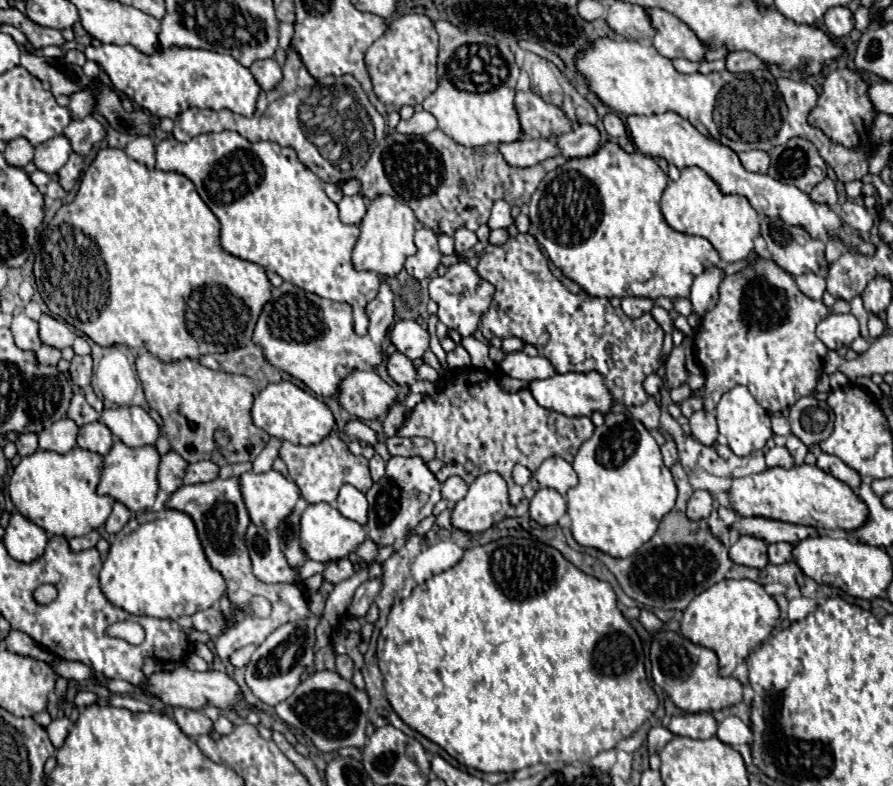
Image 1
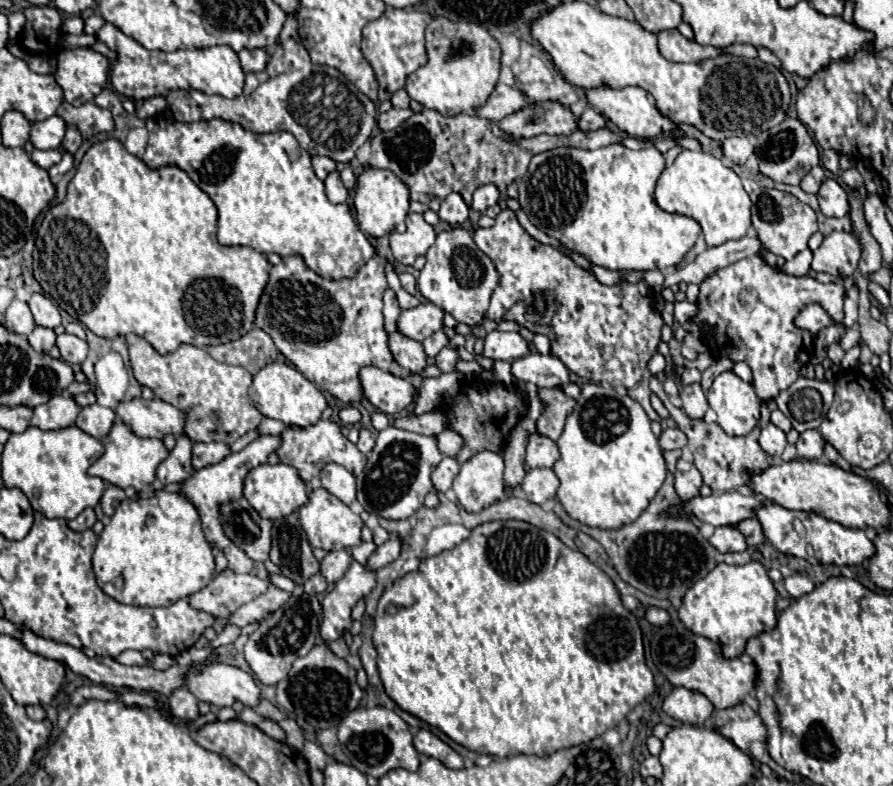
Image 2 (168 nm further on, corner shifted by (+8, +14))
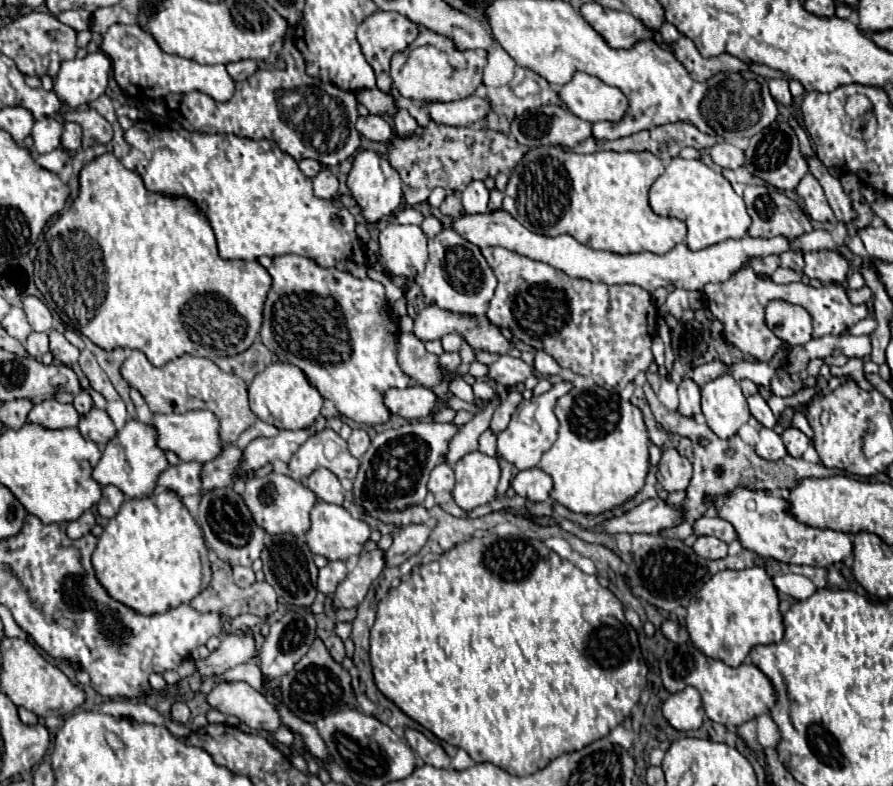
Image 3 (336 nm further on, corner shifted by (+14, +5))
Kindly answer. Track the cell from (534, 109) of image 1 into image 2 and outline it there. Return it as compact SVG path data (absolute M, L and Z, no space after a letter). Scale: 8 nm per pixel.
M498 83L488 103L476 109L476 115L484 119L492 119L492 121L502 121L504 117L520 111L524 105L526 105L526 97L520 89Z

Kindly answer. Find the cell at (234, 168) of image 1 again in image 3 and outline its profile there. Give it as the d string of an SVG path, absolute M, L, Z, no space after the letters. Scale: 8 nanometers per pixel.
M138 120L130 130L124 132L126 142L142 152L142 160L136 166L150 192L158 192L174 198L188 198L206 216L218 242L218 252L226 260L256 260L260 256L282 256L298 254L314 258L320 266L336 266L352 272L356 278L366 278L368 260L366 252L354 232L356 220L344 208L332 200L320 200L312 192L312 180L306 178L298 162L282 152L276 142L240 138L234 134L198 134L188 130L158 128L150 122Z

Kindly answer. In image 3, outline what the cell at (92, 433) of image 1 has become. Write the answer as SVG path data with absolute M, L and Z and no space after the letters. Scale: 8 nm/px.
M92 408L88 414L80 416L78 430L82 432L84 438L96 442L98 446L104 446L116 434L116 426L110 420L108 412L106 410L98 410L98 408Z

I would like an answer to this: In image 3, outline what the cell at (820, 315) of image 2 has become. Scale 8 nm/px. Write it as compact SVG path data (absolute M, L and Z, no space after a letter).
M772 300L766 306L766 326L790 346L806 344L812 340L812 318L802 306Z

